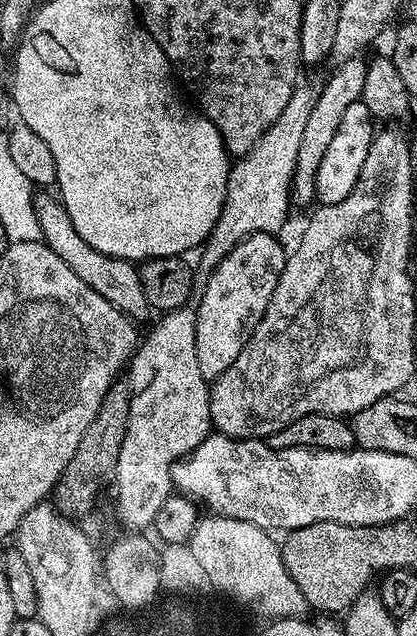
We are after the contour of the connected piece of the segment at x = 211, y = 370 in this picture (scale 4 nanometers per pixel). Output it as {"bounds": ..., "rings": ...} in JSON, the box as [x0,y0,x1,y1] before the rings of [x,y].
{"bounds":[195,233,288,379],"rings":[[[254,233],[249,235],[217,263],[212,273],[206,274],[203,294],[199,297],[199,305],[195,311],[195,346],[197,347],[197,364],[201,366],[201,375],[214,379],[224,373],[241,355],[245,343],[253,335],[257,323],[265,315],[265,307],[269,307],[269,299],[273,299],[273,287],[277,287],[277,279],[287,262],[288,250],[283,249],[280,238],[273,233]]]}

